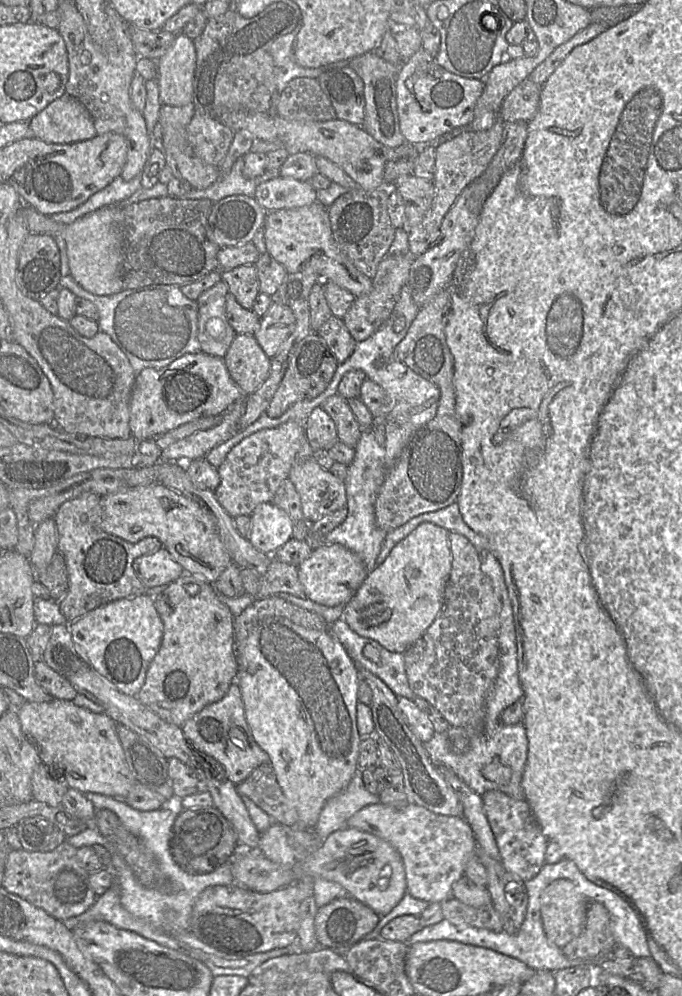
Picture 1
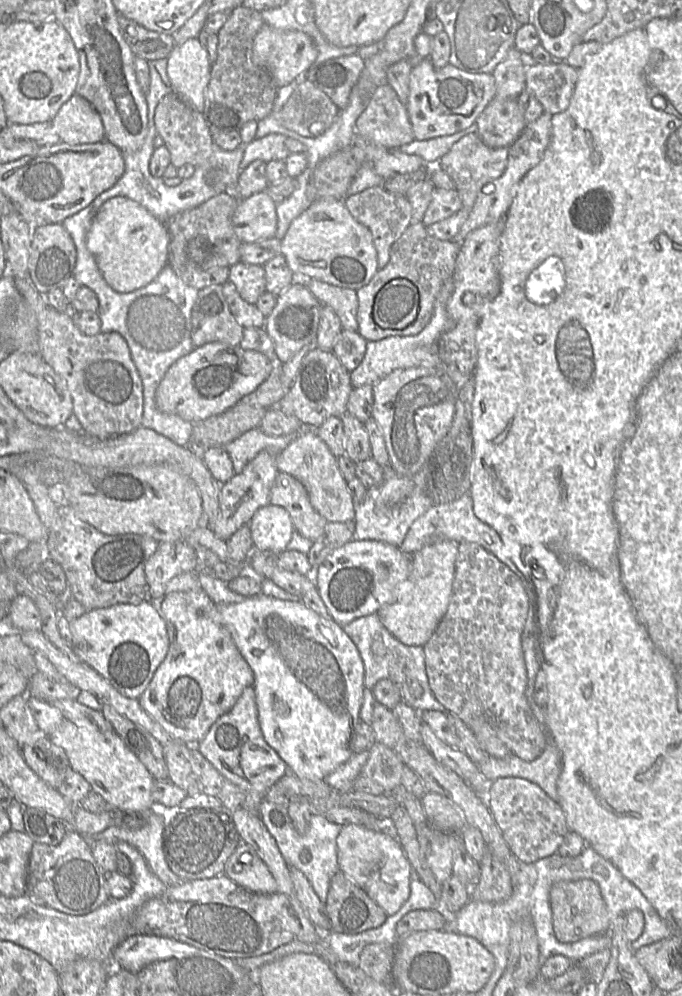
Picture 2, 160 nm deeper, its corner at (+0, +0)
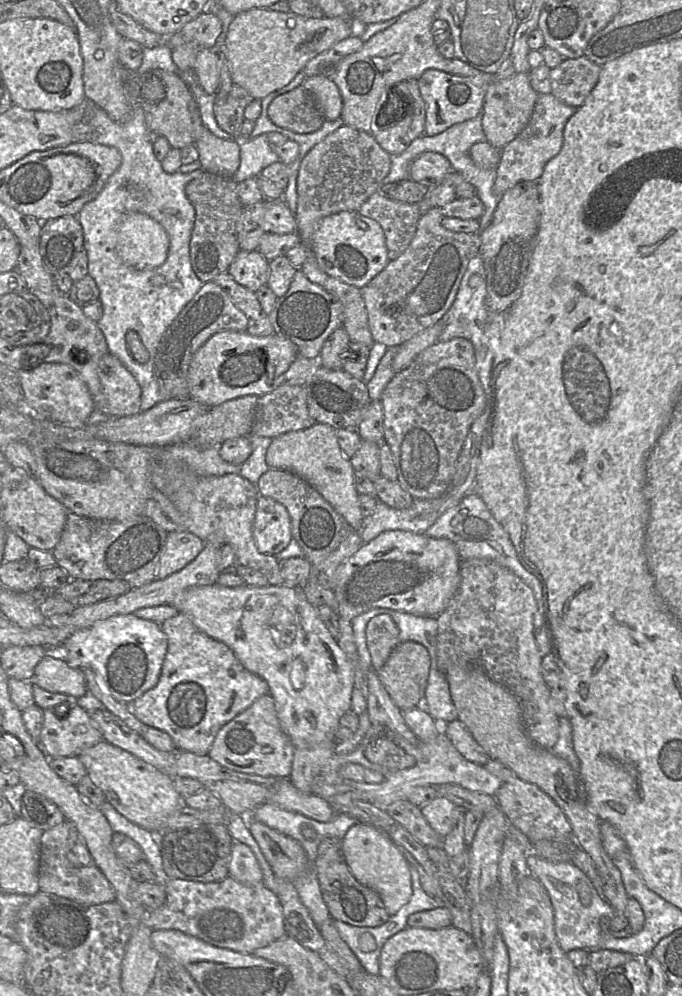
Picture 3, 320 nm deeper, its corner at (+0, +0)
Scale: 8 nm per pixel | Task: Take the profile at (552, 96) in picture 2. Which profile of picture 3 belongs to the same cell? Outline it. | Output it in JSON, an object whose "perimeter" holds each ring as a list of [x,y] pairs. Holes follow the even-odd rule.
{"perimeter":[[[585,55],[577,58],[563,59],[558,66],[550,70],[551,93],[563,103],[569,106],[579,107],[595,87],[600,71],[601,65],[590,61]]]}

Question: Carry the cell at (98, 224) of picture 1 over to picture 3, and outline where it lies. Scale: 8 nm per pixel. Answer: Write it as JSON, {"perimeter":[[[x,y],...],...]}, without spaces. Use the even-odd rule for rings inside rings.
{"perimeter":[[[140,212],[122,215],[116,252],[125,265],[137,270],[157,268],[165,262],[168,250],[169,237],[160,223]]]}

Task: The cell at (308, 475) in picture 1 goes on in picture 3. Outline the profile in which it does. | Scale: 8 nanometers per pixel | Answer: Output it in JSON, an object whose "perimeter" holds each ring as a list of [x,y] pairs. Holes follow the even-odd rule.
{"perimeter":[[[315,422],[312,426],[298,431],[289,431],[272,439],[266,451],[269,468],[292,472],[304,479],[358,532],[363,516],[359,508],[359,493],[355,488],[354,469],[339,447],[335,428]]]}

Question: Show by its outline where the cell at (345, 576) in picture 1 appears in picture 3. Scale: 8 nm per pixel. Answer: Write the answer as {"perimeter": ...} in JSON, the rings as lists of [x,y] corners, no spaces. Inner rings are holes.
{"perimeter":[[[385,531],[363,545],[337,569],[333,592],[338,601],[338,644],[354,668],[354,686],[367,698],[367,678],[362,671],[353,634],[355,617],[375,608],[415,616],[436,617],[449,604],[460,584],[461,558],[453,542],[408,531]]]}

